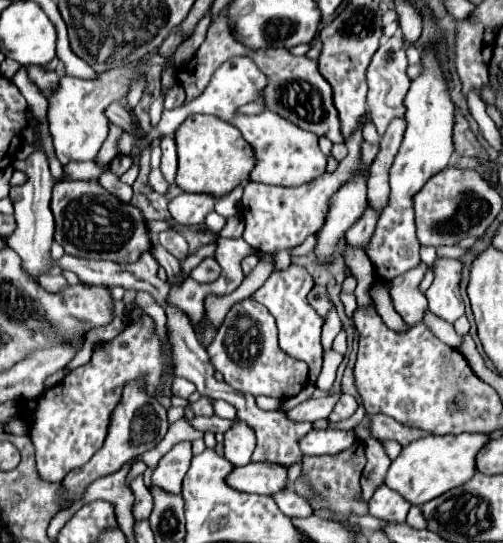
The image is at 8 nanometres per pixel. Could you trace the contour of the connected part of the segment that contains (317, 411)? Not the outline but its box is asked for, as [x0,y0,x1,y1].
[286,391,342,423]

